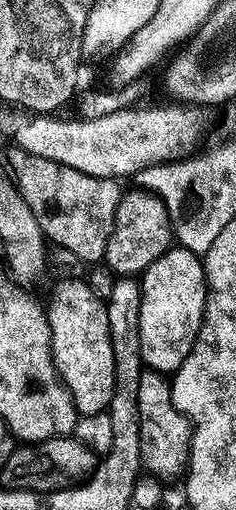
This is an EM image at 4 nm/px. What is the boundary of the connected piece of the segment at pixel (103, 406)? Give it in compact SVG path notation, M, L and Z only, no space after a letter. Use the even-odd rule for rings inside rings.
M85 280L60 281L50 293L46 317L50 321L50 350L54 352L54 368L62 384L74 399L81 416L105 413L110 408L114 390L112 339L108 331L108 311L103 298Z

